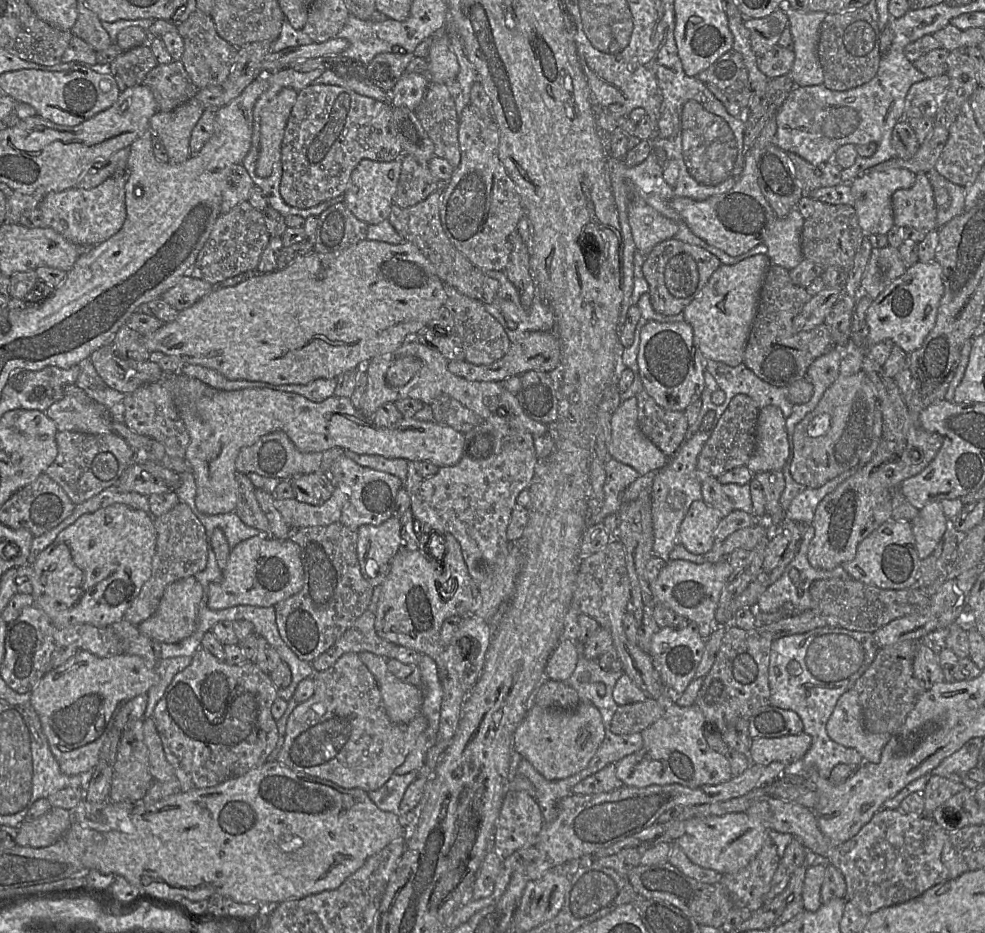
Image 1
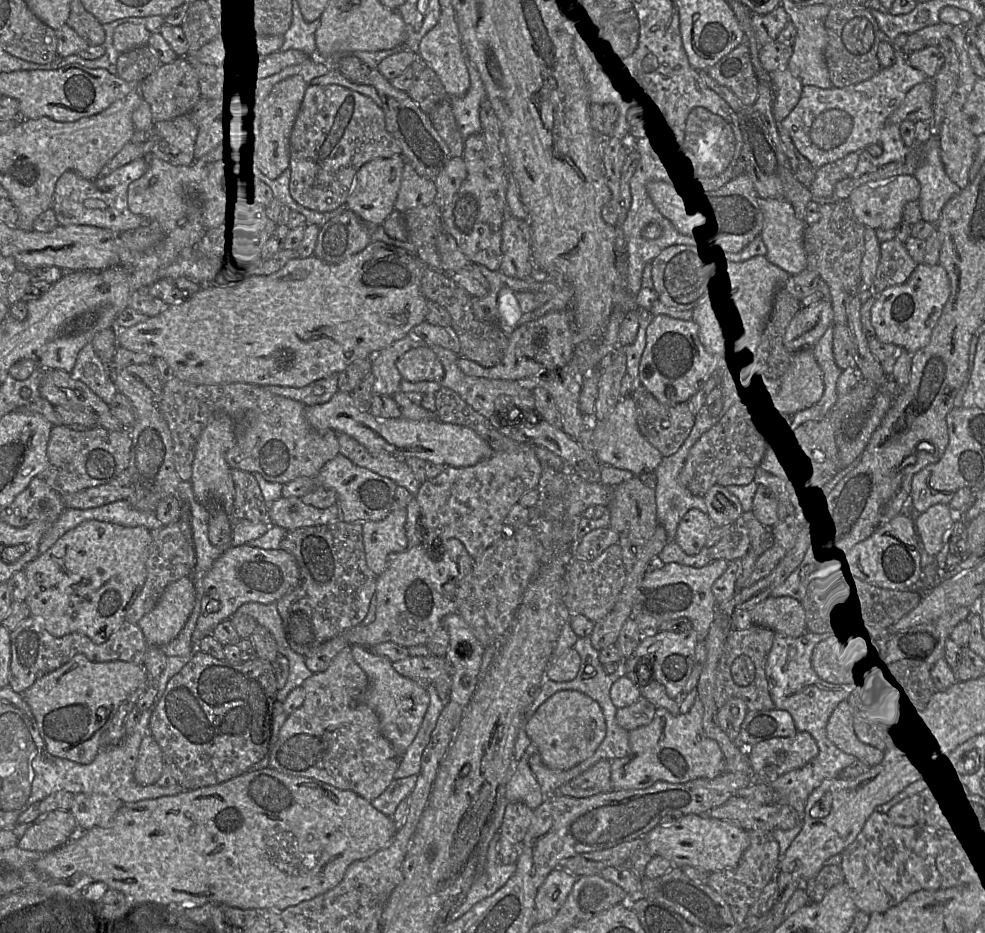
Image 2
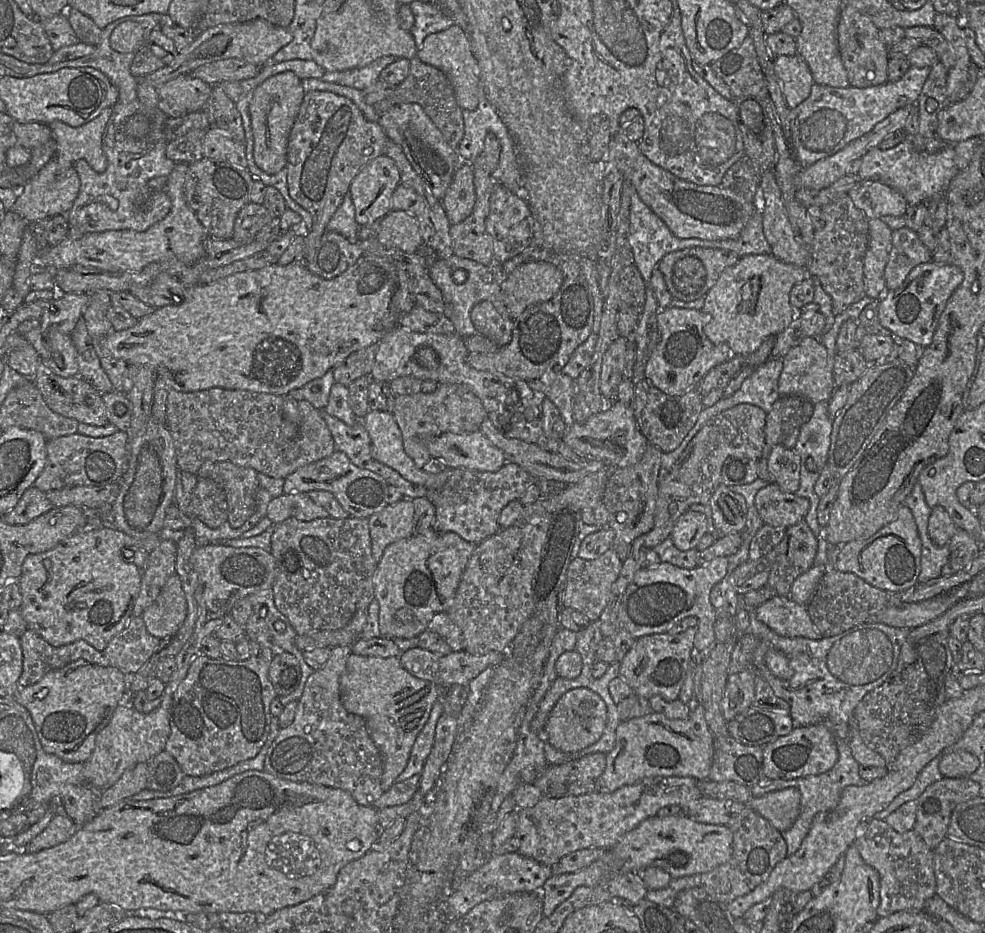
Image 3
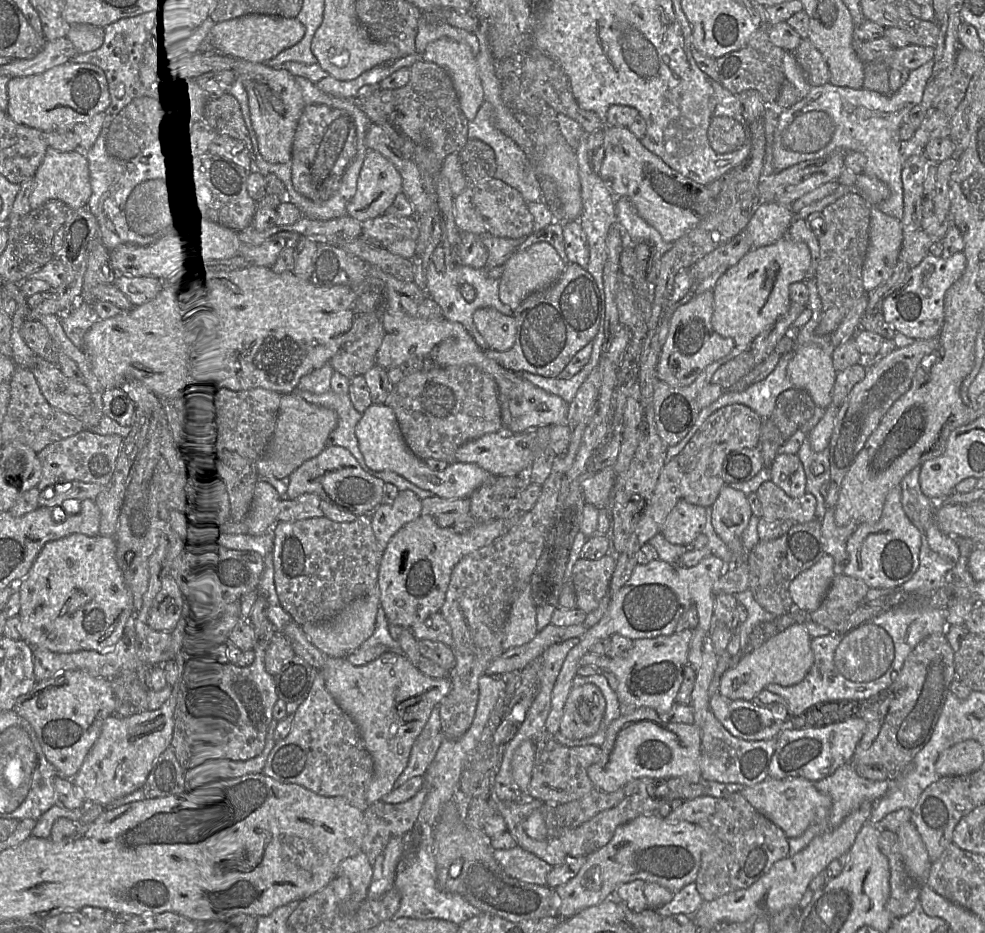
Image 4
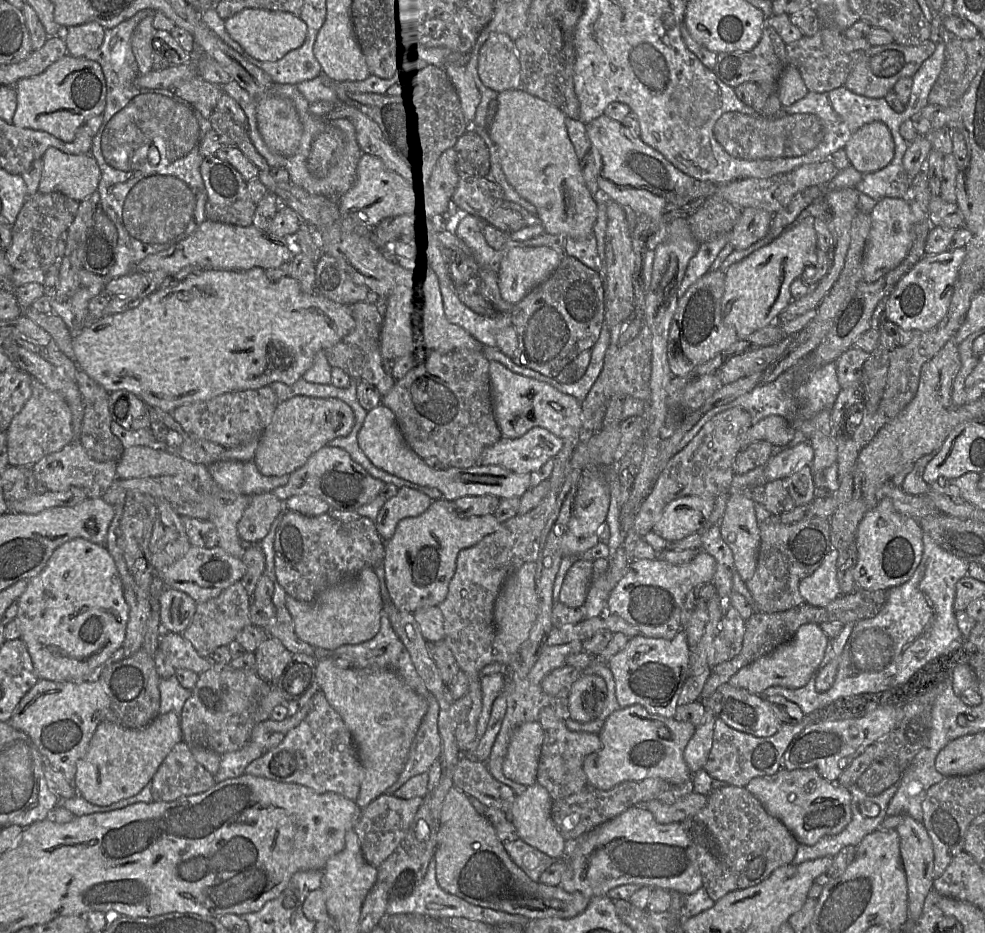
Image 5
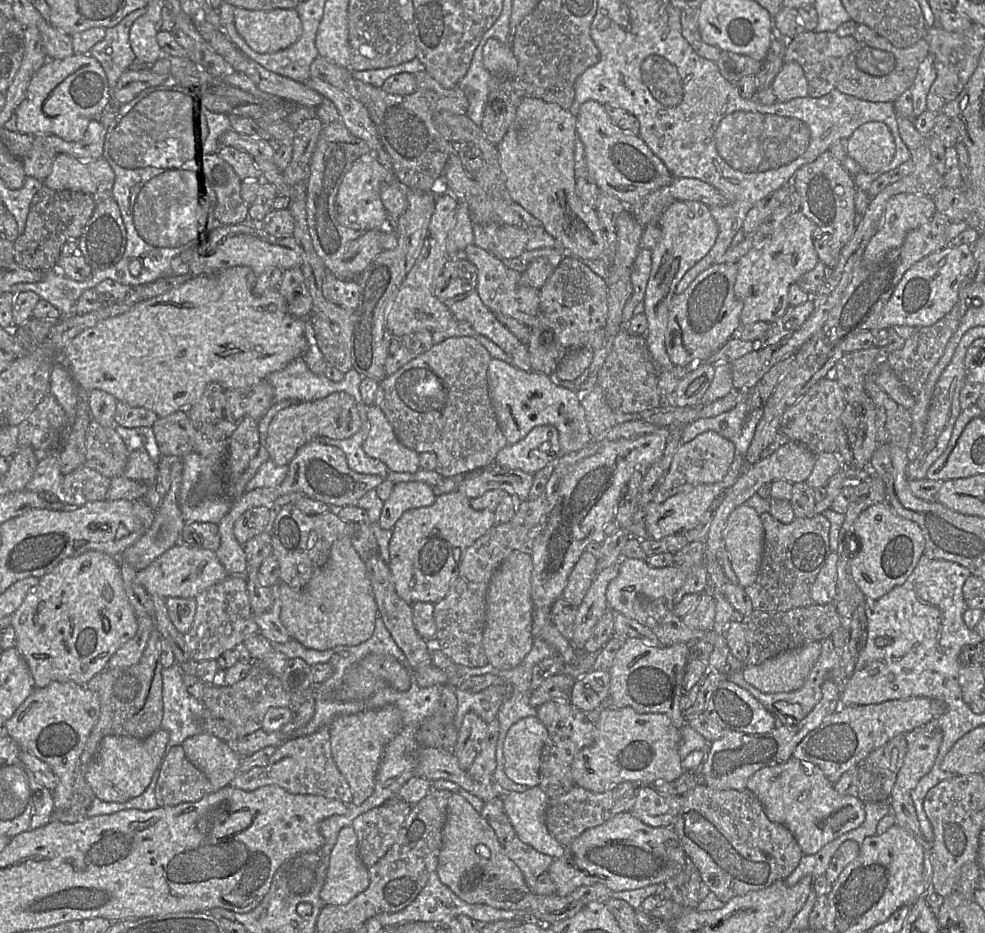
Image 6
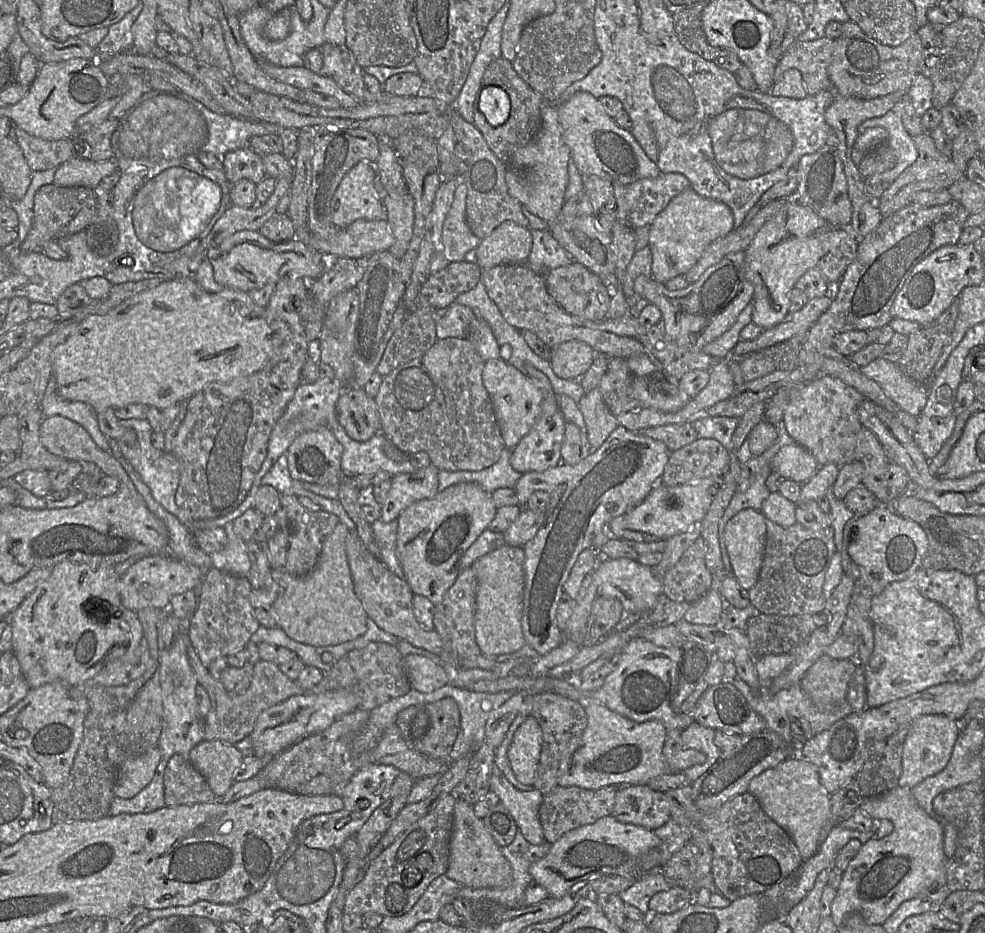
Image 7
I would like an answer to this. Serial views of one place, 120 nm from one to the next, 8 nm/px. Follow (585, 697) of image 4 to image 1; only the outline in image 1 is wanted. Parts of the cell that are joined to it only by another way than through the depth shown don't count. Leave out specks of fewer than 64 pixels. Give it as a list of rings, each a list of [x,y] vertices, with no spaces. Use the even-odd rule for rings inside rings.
[[[580,702],[573,710],[533,705],[514,733],[513,751],[530,762],[545,779],[561,780],[588,765],[604,736],[601,714],[591,703]]]

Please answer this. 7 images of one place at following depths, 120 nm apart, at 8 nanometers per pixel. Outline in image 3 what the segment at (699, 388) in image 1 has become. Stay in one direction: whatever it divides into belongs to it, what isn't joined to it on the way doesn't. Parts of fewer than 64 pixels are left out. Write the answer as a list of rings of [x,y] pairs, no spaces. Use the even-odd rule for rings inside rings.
[[[667,307],[657,313],[656,325],[661,339],[647,360],[645,378],[665,394],[684,394],[697,386],[714,367],[732,356],[727,344],[713,344],[707,338],[703,331],[705,323],[706,315],[701,310]]]

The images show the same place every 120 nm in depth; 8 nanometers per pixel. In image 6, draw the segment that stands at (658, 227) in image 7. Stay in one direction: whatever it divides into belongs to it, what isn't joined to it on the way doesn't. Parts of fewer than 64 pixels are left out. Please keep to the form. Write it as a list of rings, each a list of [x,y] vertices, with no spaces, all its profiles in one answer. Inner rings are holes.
[[[697,201],[671,203],[660,216],[658,225],[662,231],[662,236],[651,250],[652,267],[643,300],[643,313],[648,321],[645,336],[657,369],[661,405],[674,405],[673,393],[677,389],[680,379],[675,374],[676,366],[670,360],[665,345],[669,306],[672,298],[676,295],[676,287],[686,272],[712,249],[718,235],[718,226],[709,207]]]

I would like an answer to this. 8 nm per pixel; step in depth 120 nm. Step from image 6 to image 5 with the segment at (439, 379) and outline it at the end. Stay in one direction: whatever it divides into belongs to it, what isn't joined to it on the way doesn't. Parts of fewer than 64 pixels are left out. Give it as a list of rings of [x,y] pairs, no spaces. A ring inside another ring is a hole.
[[[456,349],[448,353],[436,351],[403,378],[396,380],[392,389],[382,397],[381,404],[393,412],[404,439],[423,460],[437,457],[446,468],[480,466],[483,450],[502,437],[493,412],[489,369],[490,360],[482,350]]]

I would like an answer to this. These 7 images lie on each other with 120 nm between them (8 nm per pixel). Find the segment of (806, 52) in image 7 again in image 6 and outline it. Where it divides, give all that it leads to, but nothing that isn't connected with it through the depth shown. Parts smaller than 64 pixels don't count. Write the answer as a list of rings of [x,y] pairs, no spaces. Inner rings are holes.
[[[804,31],[788,40],[783,63],[797,62],[807,79],[808,96],[819,98],[836,89],[842,64],[856,45],[853,36],[839,37],[835,32]]]

